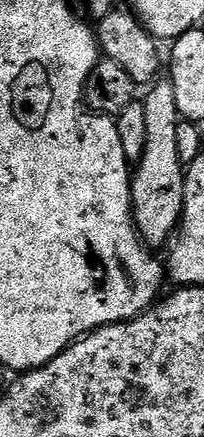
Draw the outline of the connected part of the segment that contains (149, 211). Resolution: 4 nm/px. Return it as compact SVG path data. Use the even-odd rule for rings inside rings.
M163 77L146 88L147 96L142 96L141 102L145 109L145 145L143 155L139 158L131 180L131 213L135 217L135 229L139 238L148 248L156 249L167 238L176 234L183 217L183 198L185 197L185 165L177 154L177 129L181 116L177 109L177 93L173 89L170 78Z

